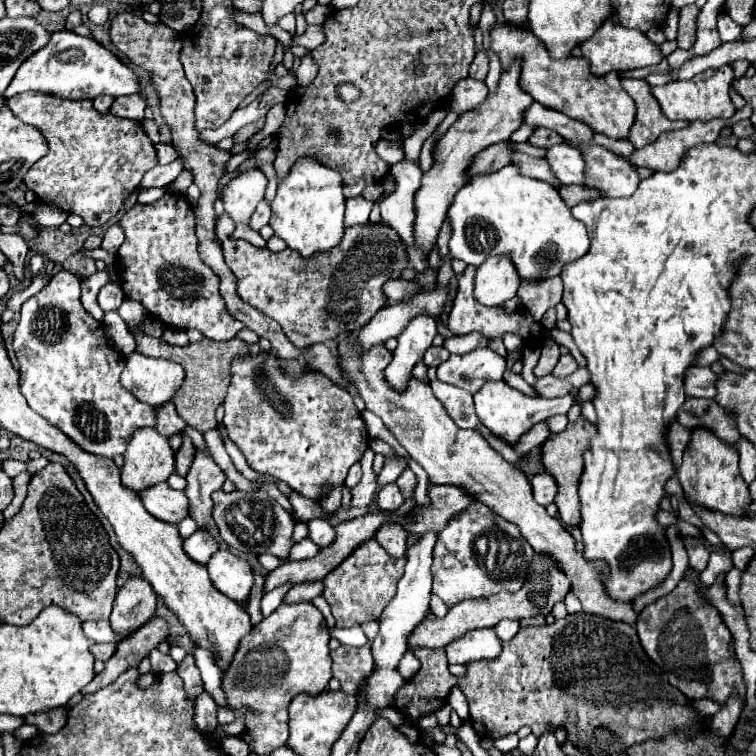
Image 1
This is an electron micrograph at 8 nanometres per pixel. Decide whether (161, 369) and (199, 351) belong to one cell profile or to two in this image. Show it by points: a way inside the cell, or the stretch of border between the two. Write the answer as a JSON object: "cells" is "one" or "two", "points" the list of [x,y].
{"cells":"two","points":[[135,350],[145,356],[172,360],[183,367],[183,370],[185,370],[185,381],[182,389],[175,394],[173,401]]}

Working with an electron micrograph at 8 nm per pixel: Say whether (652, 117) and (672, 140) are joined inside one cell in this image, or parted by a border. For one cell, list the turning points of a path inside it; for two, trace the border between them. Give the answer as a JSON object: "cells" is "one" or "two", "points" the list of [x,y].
{"cells":"two","points":[[636,149],[652,144],[663,132],[681,129],[687,123]]}

